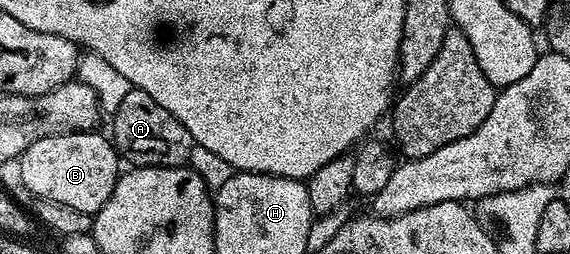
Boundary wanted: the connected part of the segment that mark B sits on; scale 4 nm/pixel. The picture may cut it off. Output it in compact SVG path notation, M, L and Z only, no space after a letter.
M98 130L82 131L33 141L17 160L20 181L35 194L36 200L57 201L94 216L109 201L121 174L121 156L114 142L106 134L99 134Z

